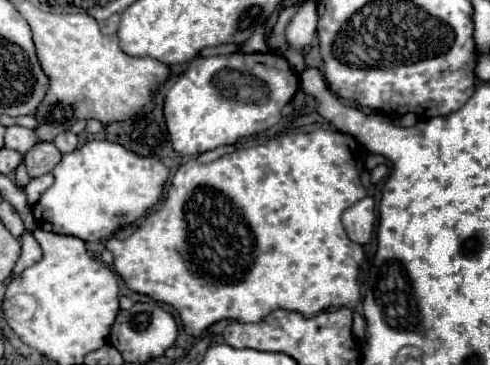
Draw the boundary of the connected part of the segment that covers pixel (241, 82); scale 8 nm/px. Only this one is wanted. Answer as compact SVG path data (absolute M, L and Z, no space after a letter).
M254 53L254 55L216 55L216 57L196 57L188 71L168 89L164 97L164 121L168 127L168 135L172 147L178 155L196 157L204 151L210 151L220 145L230 145L240 141L240 137L256 135L272 125L276 125L282 117L282 107L294 97L300 89L300 77L288 65L288 61L278 53Z

